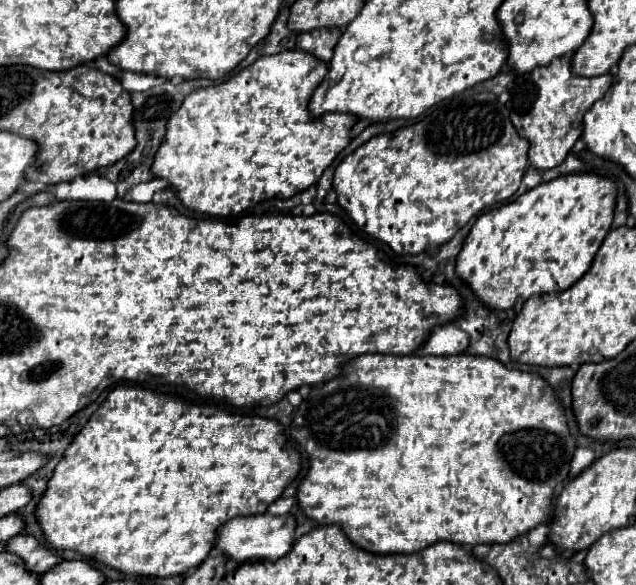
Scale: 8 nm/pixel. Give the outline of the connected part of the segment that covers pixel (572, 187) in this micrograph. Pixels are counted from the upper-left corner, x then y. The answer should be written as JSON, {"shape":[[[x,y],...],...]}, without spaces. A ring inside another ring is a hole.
{"shape":[[[567,174],[527,190],[519,198],[493,208],[477,218],[457,258],[457,274],[493,310],[509,310],[533,294],[571,288],[591,266],[611,224],[617,198],[617,184],[599,174]]]}

